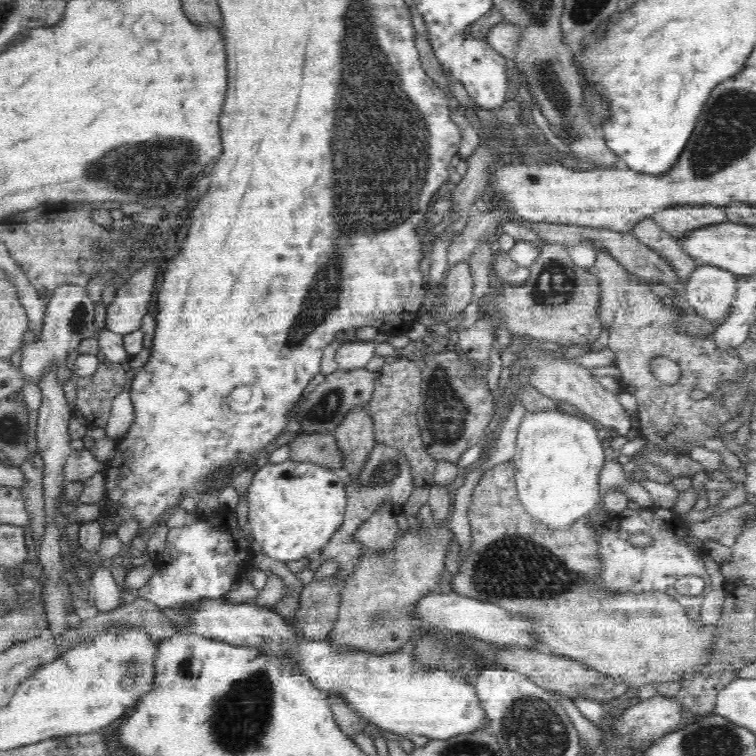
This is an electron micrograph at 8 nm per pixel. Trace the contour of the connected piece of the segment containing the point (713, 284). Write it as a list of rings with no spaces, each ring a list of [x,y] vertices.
[[[700,264],[688,278],[685,298],[697,314],[714,321],[728,320],[725,316],[730,312],[736,295],[736,277],[733,272]]]

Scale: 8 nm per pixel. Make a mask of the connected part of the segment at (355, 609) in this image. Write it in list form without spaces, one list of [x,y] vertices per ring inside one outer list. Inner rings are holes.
[[[444,526],[412,532],[393,540],[391,549],[372,549],[363,545],[361,553],[347,574],[346,590],[341,596],[340,616],[327,636],[332,649],[338,652],[394,654],[400,644],[411,643],[411,634],[418,627],[418,602],[436,586],[436,576],[444,572],[444,554],[452,540],[452,532]],[[382,620],[382,630],[374,628]]]

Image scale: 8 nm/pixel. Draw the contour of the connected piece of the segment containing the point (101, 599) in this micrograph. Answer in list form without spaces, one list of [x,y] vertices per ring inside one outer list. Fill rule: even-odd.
[[[108,565],[98,566],[94,570],[90,588],[98,612],[108,613],[116,609],[121,599],[121,592]]]

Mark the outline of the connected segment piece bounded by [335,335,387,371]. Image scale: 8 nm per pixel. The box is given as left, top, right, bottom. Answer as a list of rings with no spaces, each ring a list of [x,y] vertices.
[[[377,335],[371,341],[352,340],[339,345],[339,348],[335,352],[338,368],[344,371],[362,368],[375,355],[376,344],[385,342],[386,337],[385,335]]]

